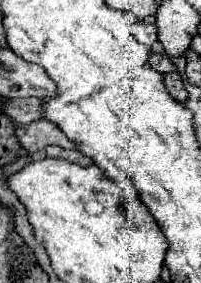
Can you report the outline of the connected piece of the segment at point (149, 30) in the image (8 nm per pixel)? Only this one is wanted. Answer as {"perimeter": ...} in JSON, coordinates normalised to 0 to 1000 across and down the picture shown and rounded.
{"perimeter":[[[672,81],[662,117],[672,117],[682,145],[692,145],[692,152],[711,152],[711,159],[741,159],[741,166],[751,166],[751,159],[781,145],[781,102],[771,102],[771,88]]]}

